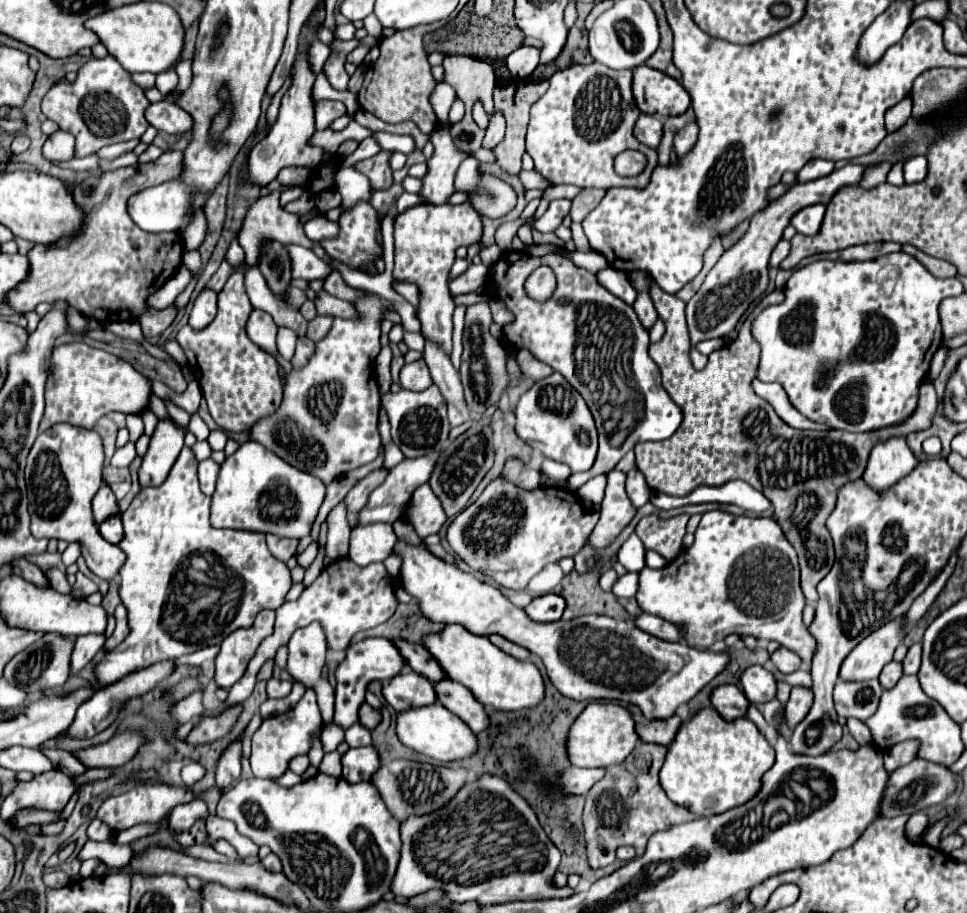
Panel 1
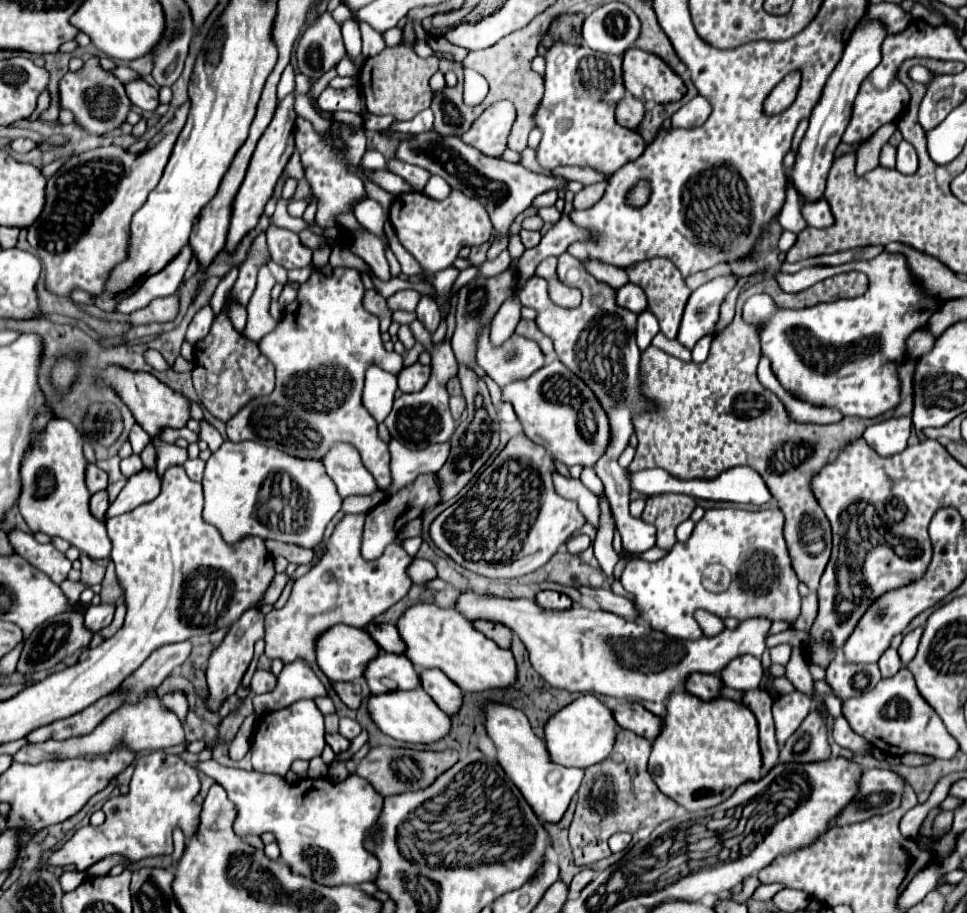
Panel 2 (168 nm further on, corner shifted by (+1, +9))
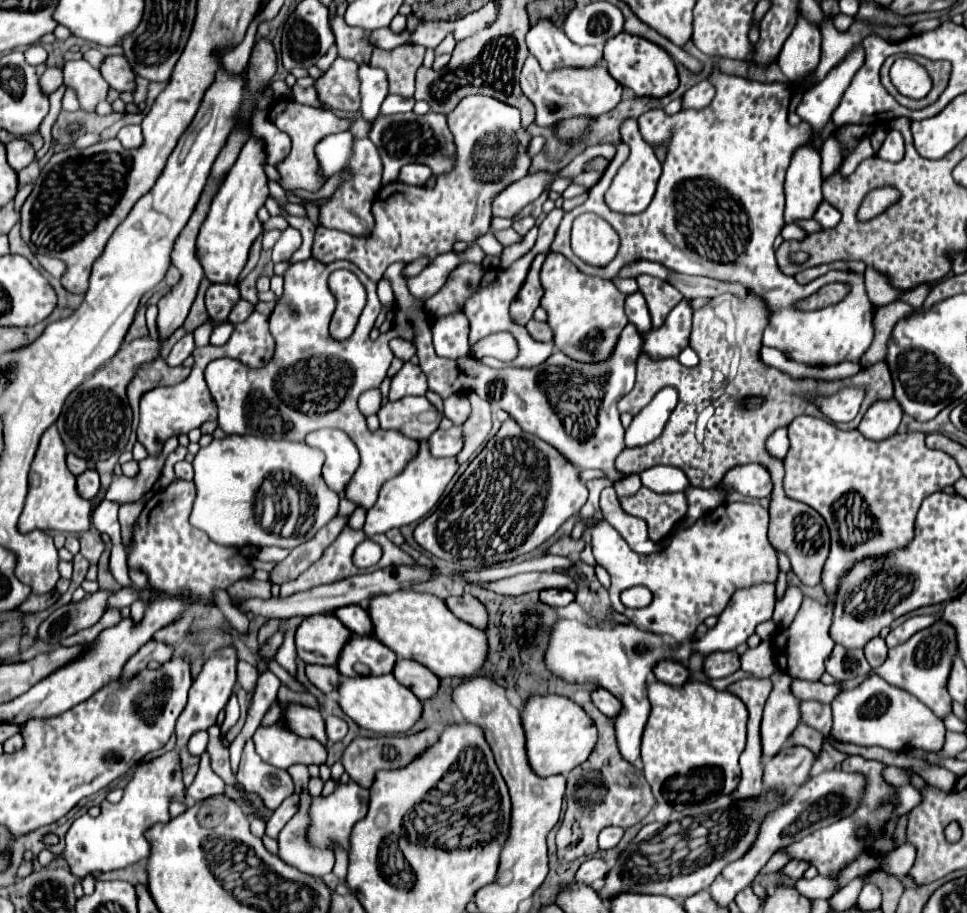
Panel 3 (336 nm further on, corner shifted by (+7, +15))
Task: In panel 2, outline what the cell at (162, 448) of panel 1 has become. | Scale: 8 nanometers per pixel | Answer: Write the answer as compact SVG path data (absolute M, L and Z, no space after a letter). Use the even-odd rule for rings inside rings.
M142 468L140 472L132 474L118 494L118 498L108 508L108 518L134 510L136 506L154 500L160 494L160 478L156 468Z

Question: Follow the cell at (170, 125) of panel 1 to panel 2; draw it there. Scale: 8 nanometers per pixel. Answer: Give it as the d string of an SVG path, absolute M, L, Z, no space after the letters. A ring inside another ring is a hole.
M136 80L136 82L130 82L126 84L126 92L128 92L128 98L134 106L146 110L146 112L154 112L158 106L160 106L160 100L158 100L158 90L150 84L146 84L144 80Z

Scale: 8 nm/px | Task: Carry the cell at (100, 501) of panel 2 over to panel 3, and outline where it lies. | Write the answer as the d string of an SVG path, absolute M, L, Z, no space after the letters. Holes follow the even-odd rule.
M86 470L86 472L82 472L82 474L76 478L76 490L80 492L82 498L92 500L92 496L96 496L98 490L100 490L98 472L96 472L96 470Z

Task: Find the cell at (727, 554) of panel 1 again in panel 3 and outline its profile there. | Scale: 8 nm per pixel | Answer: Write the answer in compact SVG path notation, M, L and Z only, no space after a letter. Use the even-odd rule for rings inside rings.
M730 502L714 512L702 516L694 526L678 530L668 548L662 550L658 556L638 556L636 552L630 552L630 546L606 524L604 520L596 522L592 532L592 552L596 562L606 568L606 572L612 578L610 586L610 600L612 608L624 616L630 618L632 624L642 626L654 634L670 634L678 642L686 642L694 632L696 626L702 624L708 616L720 616L726 604L730 602L732 594L738 588L748 588L758 582L776 582L778 578L778 560L776 560L776 550L770 546L768 536L768 510L764 510L760 504L748 504L748 502ZM632 586L646 586L654 600L650 606L642 610L630 610L620 602L620 592L622 588L632 588Z

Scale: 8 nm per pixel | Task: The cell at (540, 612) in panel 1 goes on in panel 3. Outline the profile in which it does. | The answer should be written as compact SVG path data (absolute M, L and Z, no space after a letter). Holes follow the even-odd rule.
M550 588L550 590L542 590L540 592L540 600L548 606L560 608L560 606L568 606L570 602L574 602L574 592L570 592L568 588Z

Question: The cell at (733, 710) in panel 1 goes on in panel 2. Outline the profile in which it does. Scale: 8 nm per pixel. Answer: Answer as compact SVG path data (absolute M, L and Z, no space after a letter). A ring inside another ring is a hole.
M692 674L686 680L686 690L702 700L720 698L722 686L724 686L724 682L720 680L720 676L714 676L714 674Z

